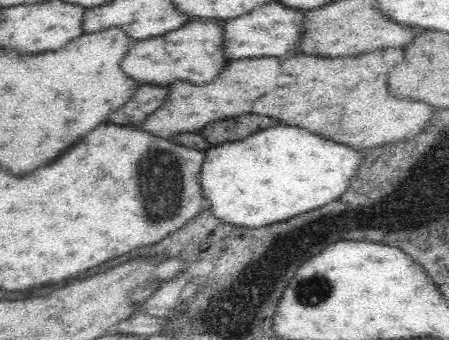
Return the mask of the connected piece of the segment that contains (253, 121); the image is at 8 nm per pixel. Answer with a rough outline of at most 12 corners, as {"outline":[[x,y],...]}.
{"outline":[[256,113],[230,117],[206,125],[212,145],[238,141],[262,131]]}

